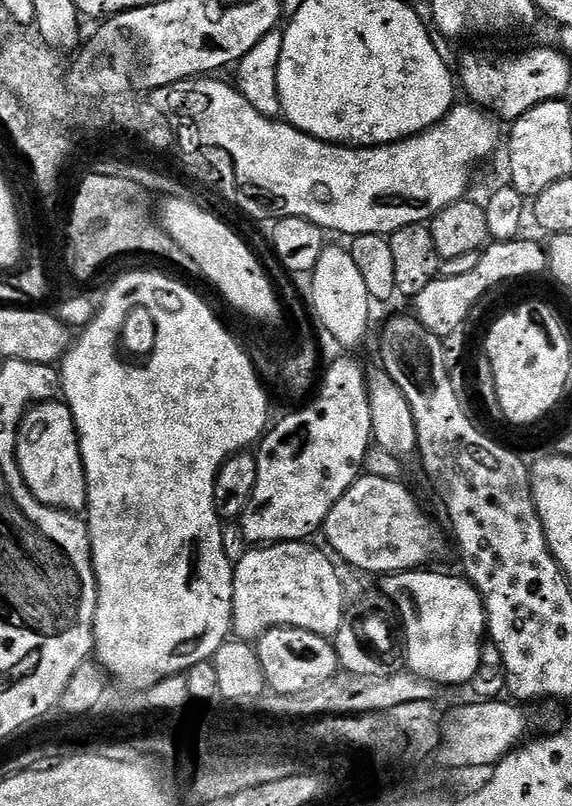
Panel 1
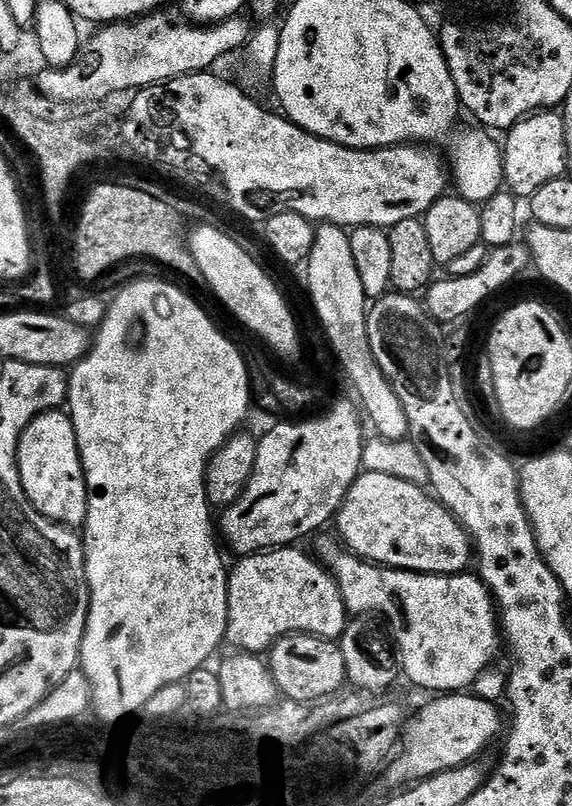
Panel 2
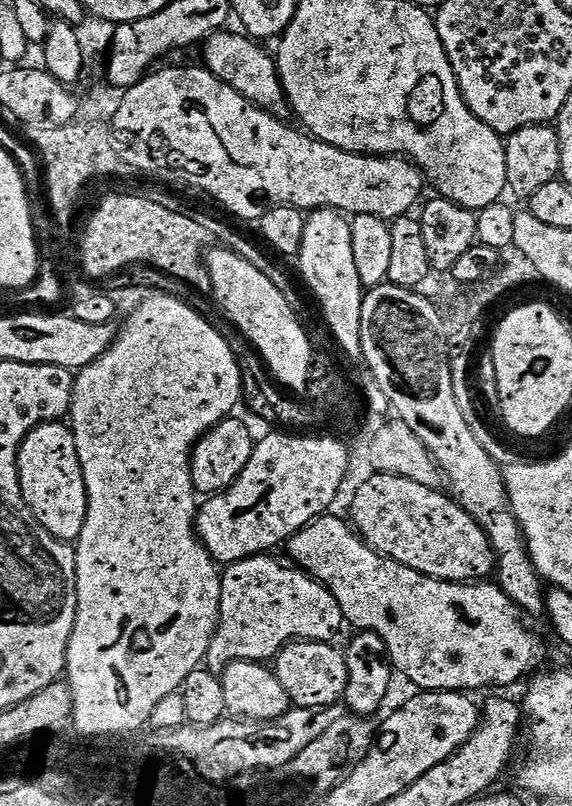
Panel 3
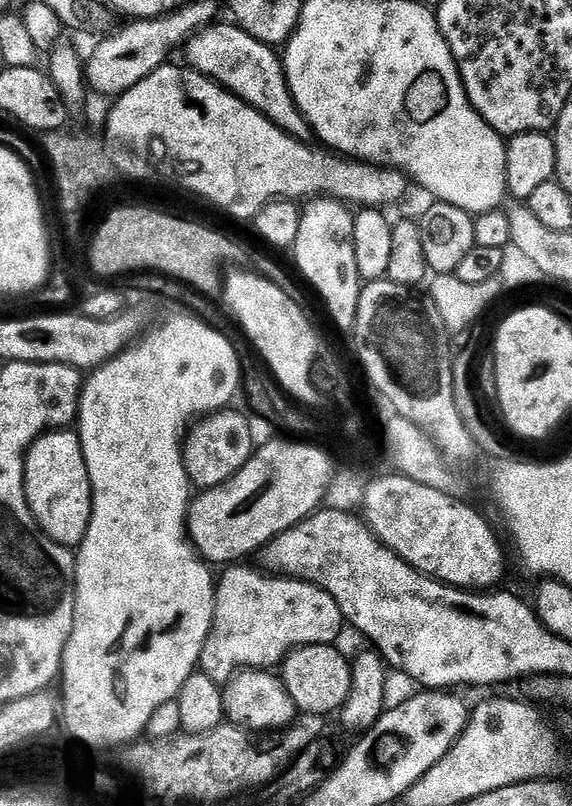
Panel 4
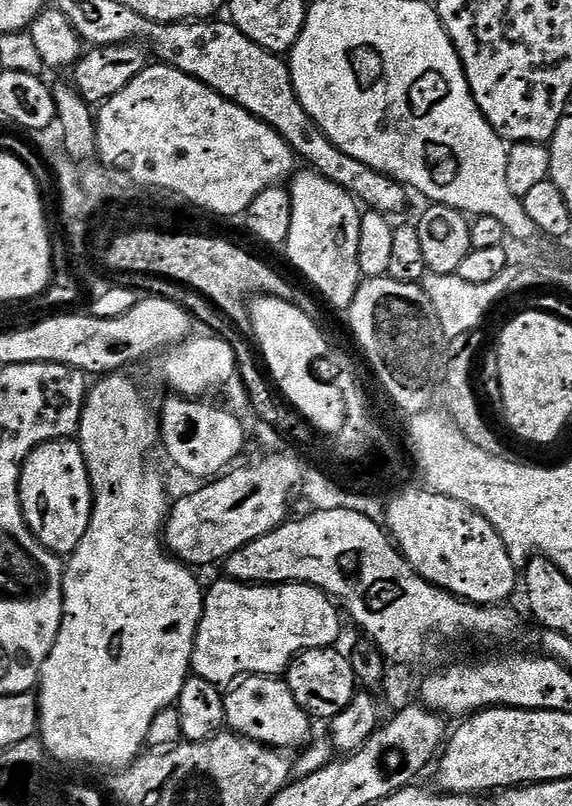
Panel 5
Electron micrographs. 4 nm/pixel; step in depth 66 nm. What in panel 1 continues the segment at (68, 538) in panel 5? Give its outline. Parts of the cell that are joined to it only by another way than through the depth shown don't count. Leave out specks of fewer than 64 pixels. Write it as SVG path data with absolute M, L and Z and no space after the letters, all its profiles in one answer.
M55 399L29 408L20 429L16 431L16 461L30 494L34 494L38 502L63 512L80 514L87 509L86 470L76 423L67 404Z

